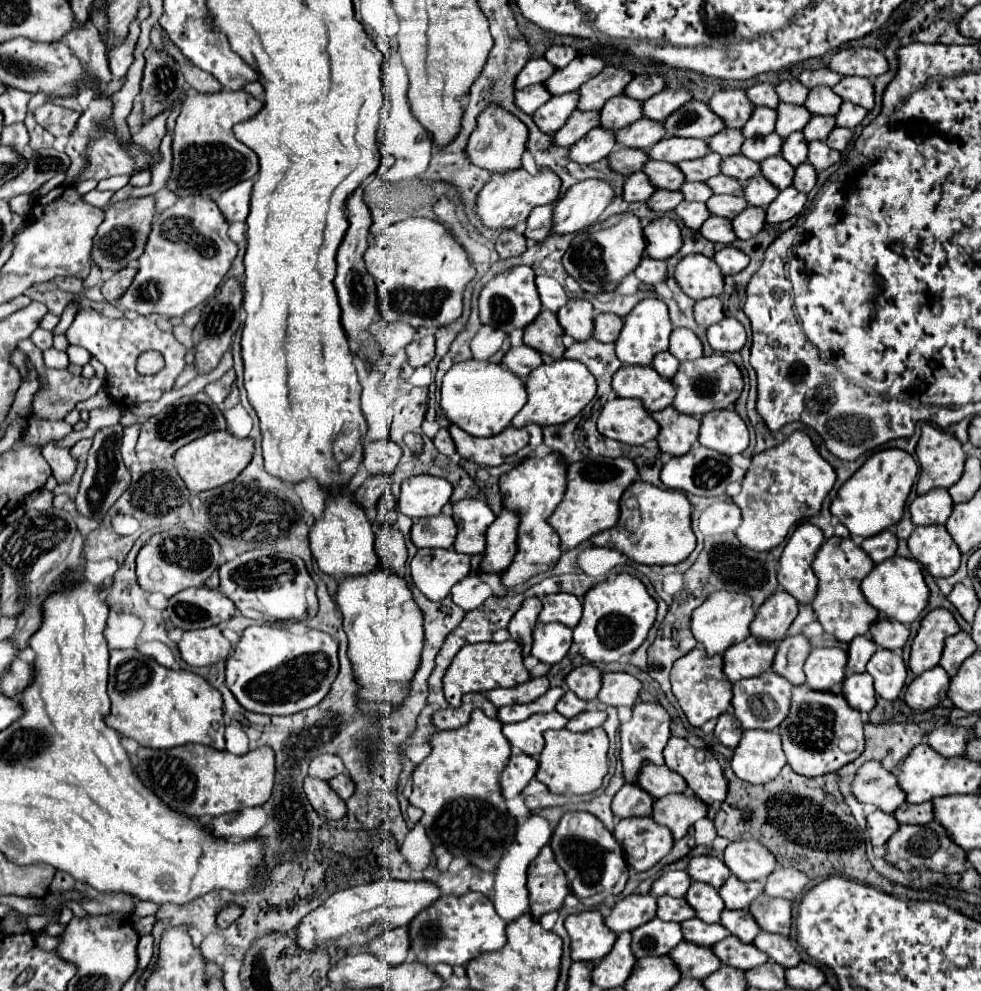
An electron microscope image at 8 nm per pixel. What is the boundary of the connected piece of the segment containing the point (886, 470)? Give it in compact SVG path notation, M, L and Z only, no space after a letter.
M885 448L867 458L867 462L839 488L831 502L831 514L849 528L853 536L873 536L881 530L897 524L903 516L907 496L915 484L919 466L913 456L899 448Z

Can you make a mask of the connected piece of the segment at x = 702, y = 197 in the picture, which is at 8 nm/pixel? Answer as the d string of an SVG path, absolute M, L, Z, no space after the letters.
M685 182L681 186L681 192L685 200L697 200L697 202L707 202L713 196L713 190L705 182Z

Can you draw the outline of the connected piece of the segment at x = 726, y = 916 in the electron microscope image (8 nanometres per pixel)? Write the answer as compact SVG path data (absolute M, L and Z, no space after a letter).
M723 910L721 924L737 936L741 942L753 942L753 938L761 932L757 920L749 914L749 910Z

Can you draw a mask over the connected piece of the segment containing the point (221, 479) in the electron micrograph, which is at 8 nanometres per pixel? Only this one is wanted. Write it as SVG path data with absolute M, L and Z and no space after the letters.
M209 432L197 438L195 442L183 446L175 454L177 472L193 494L203 490L213 490L217 486L223 486L225 482L233 482L233 478L237 478L241 470L249 466L251 460L253 460L253 440L251 438L239 440L229 432Z

